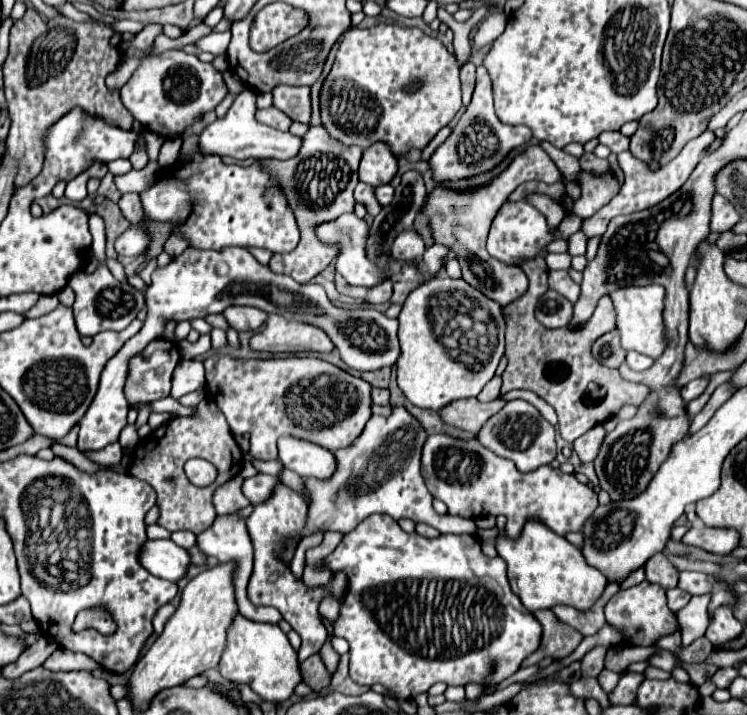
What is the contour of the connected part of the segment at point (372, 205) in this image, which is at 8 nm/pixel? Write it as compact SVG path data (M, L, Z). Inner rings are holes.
M359 183L357 189L355 189L355 201L361 203L361 205L365 205L367 215L371 215L371 217L375 217L381 211L381 205L377 205L377 199L373 195L373 187L371 185Z

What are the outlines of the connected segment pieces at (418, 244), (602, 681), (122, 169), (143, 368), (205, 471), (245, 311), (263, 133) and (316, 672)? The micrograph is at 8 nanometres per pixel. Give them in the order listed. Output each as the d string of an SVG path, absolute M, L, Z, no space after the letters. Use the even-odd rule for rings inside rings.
M411 229L411 231L401 233L401 235L395 239L393 249L391 249L391 257L393 257L397 263L419 261L419 259L423 257L423 251L425 251L425 243L423 243L421 235Z
M603 669L597 679L599 679L599 685L603 687L603 691L605 691L605 693L611 693L611 691L615 689L619 677L621 677L619 673L613 673L613 671L609 671L609 669Z
M117 159L117 161L107 163L107 169L109 169L113 175L125 175L127 171L132 170L132 165L127 159Z
M167 339L151 341L147 345L147 349L143 349L139 355L133 355L129 359L129 373L127 373L127 381L123 387L129 407L141 405L141 403L151 403L151 401L167 397L171 391L171 375L173 375L173 369L177 367L179 359L181 359L179 347Z
M189 459L185 463L185 473L193 485L211 485L217 477L217 469L203 459Z
M231 307L223 311L227 323L237 331L257 331L265 325L267 313L255 307Z
M245 89L243 93L239 93L233 101L233 105L229 107L229 111L223 117L217 117L213 123L209 123L201 133L199 133L199 153L217 153L217 155L229 155L233 159L289 159L295 157L299 147L301 147L301 139L291 135L291 133L283 133L277 131L273 127L261 125L255 121L255 91Z
M311 655L307 661L301 663L301 673L303 673L303 681L313 689L313 691L321 691L329 685L331 681L331 673L325 669L323 661L319 659L319 655Z

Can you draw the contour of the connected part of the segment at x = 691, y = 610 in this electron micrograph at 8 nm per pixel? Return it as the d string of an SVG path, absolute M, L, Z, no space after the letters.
M699 595L691 597L691 601L677 611L679 623L683 625L683 647L691 645L697 637L703 637L709 625L707 617L707 605L709 605L709 595Z

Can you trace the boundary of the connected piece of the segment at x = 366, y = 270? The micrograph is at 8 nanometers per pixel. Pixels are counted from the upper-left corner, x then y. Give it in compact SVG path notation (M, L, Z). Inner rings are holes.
M355 213L341 215L333 223L317 227L317 237L321 241L337 241L337 271L345 277L349 285L373 287L377 285L379 269L365 257L365 241L369 237L369 225L357 219Z

